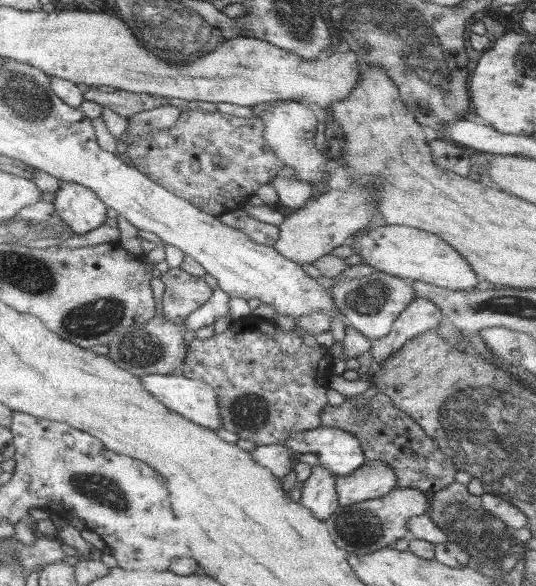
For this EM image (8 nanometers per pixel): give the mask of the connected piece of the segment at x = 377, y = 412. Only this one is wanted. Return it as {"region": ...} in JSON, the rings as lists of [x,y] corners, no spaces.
{"region":[[[378,392],[371,397],[366,406],[358,406],[355,400],[349,399],[339,406],[327,404],[320,413],[320,420],[321,425],[325,427],[342,429],[357,438],[361,442],[361,450],[366,461],[383,461],[385,465],[389,465],[397,479],[397,488],[417,489],[428,494],[445,489],[455,481],[455,474],[458,471],[455,470],[454,463],[440,451],[436,442],[428,437],[421,426],[415,423],[407,413],[395,407],[391,398],[384,393]]]}

